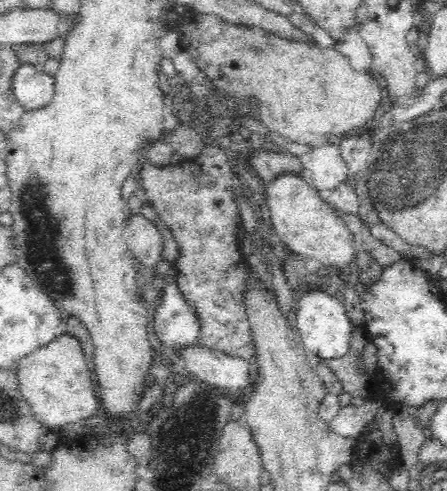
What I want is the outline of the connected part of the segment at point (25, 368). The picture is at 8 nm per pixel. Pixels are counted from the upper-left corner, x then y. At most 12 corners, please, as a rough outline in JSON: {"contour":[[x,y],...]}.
{"contour":[[62,331],[25,356],[19,389],[52,431],[97,414],[92,365]]}

